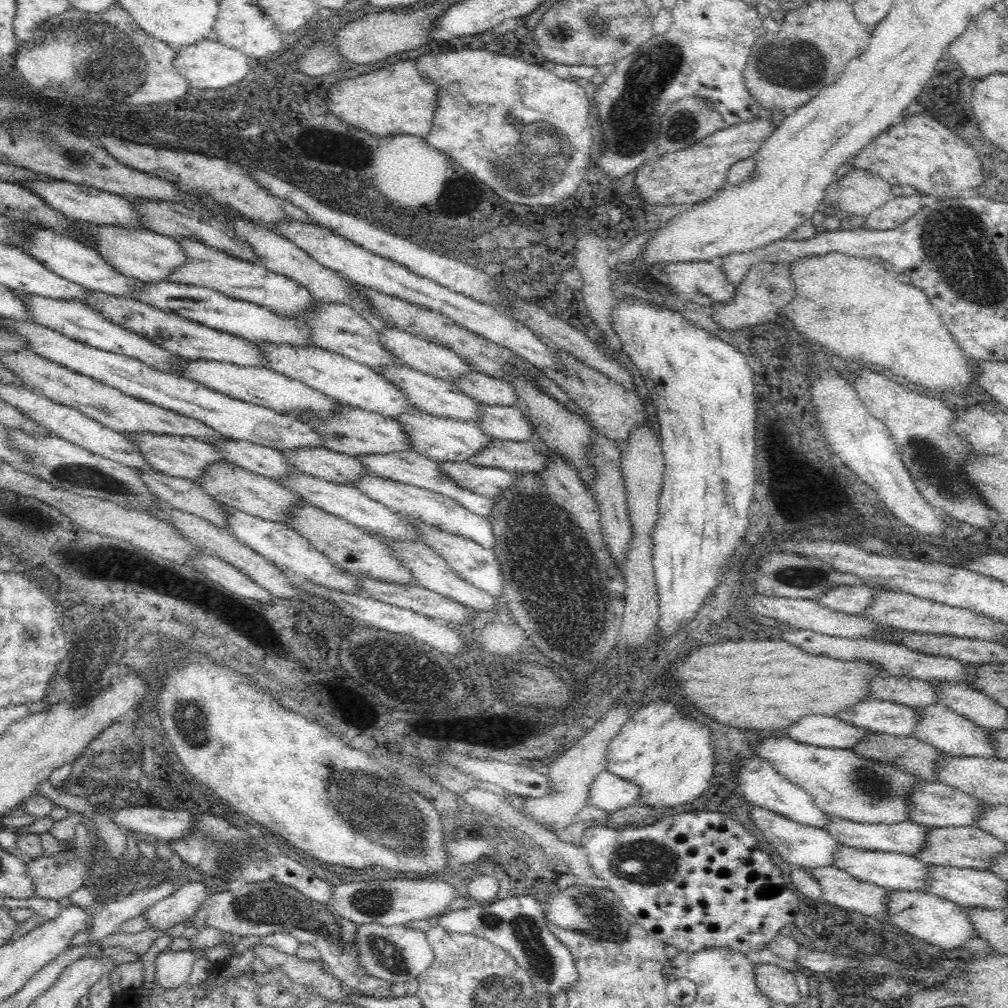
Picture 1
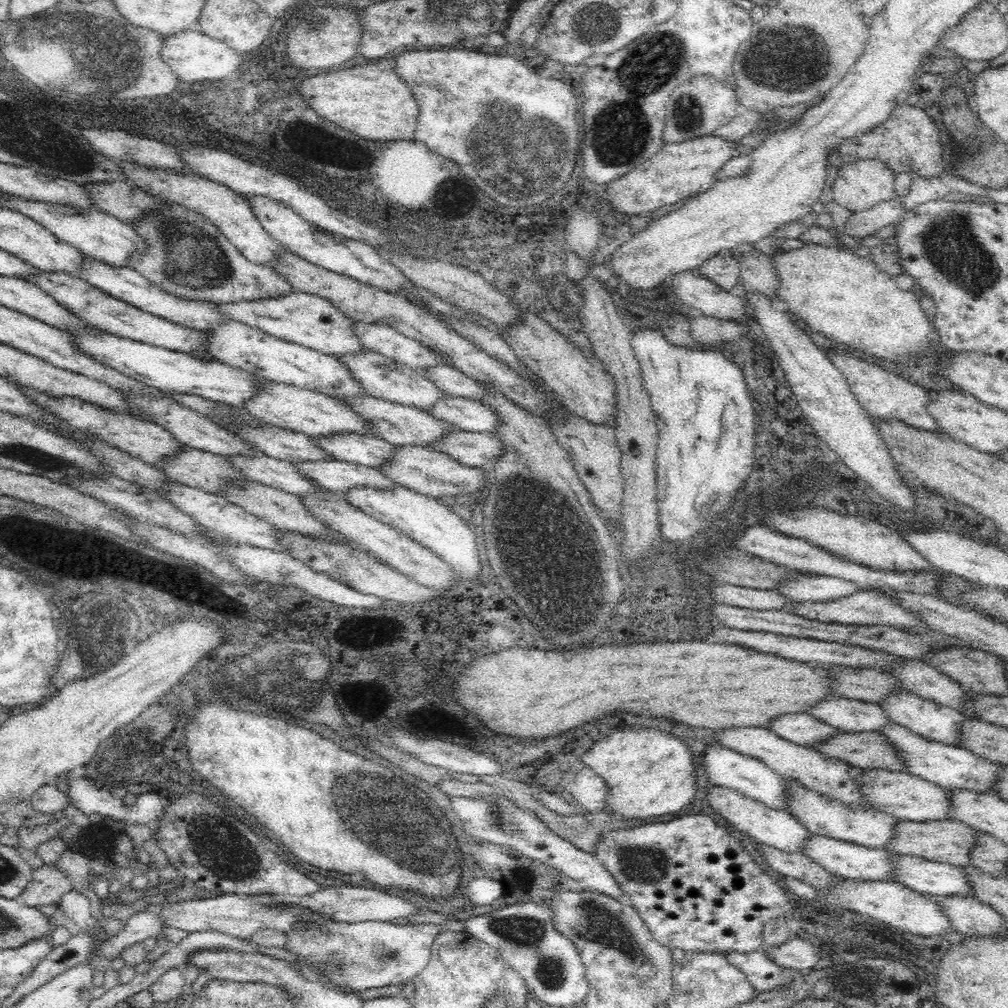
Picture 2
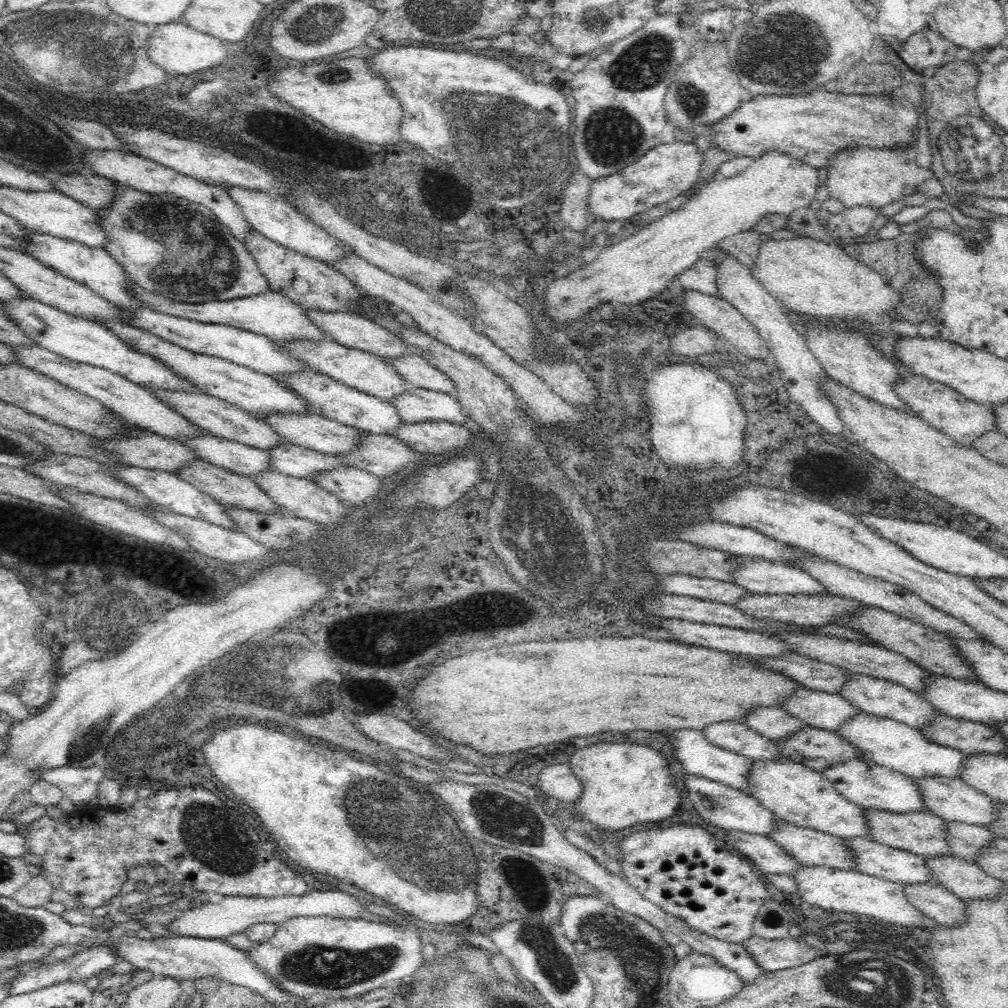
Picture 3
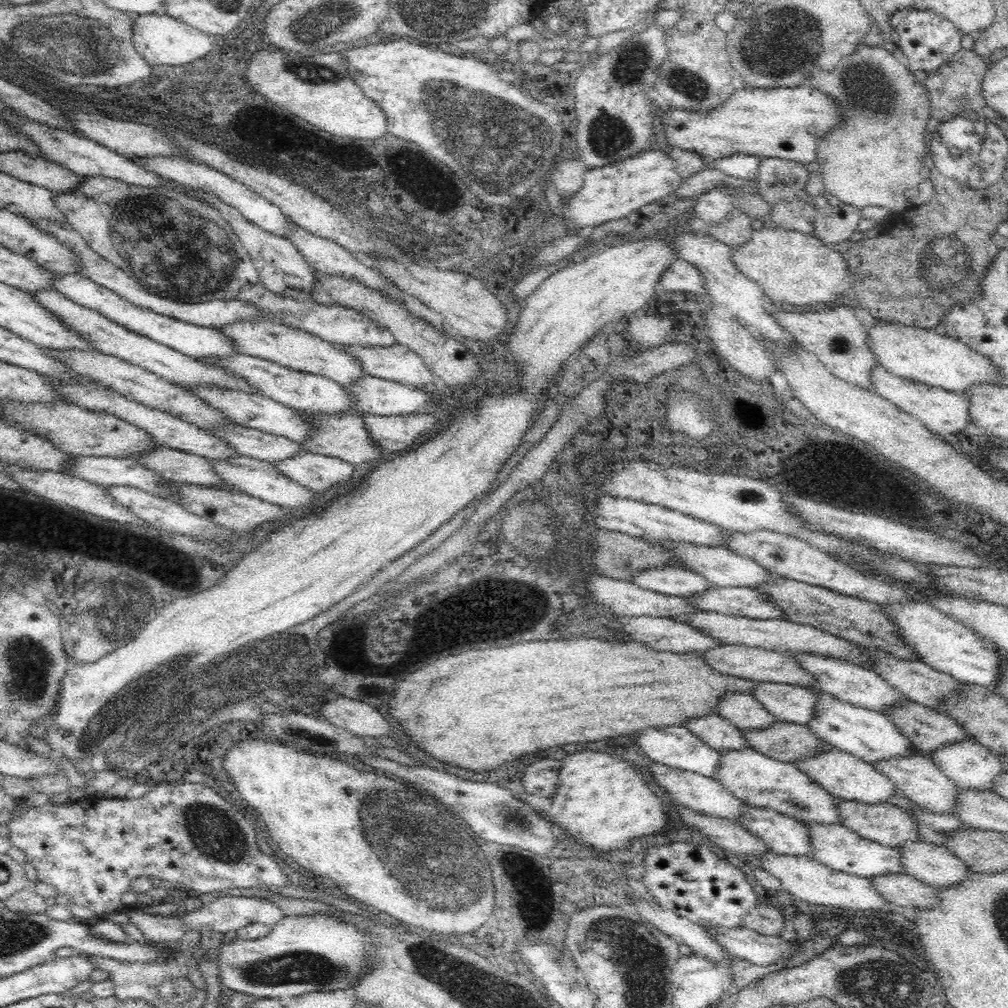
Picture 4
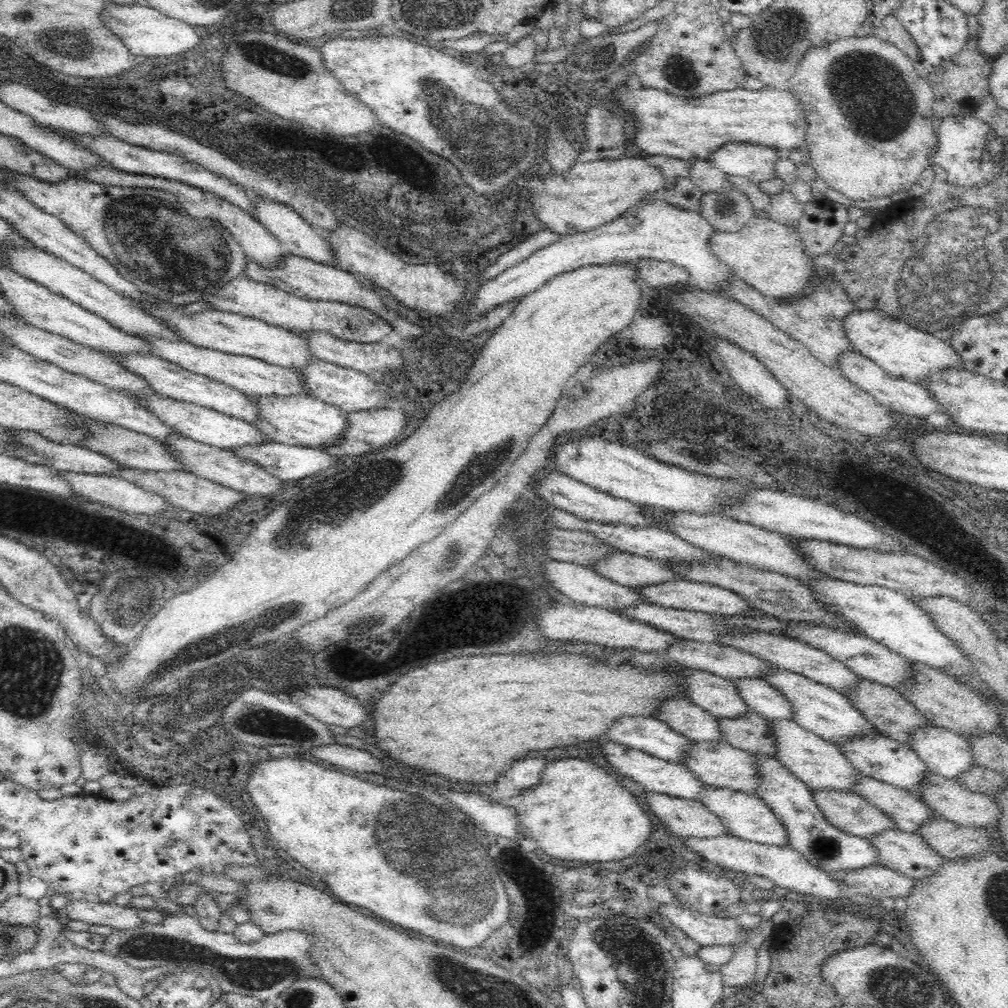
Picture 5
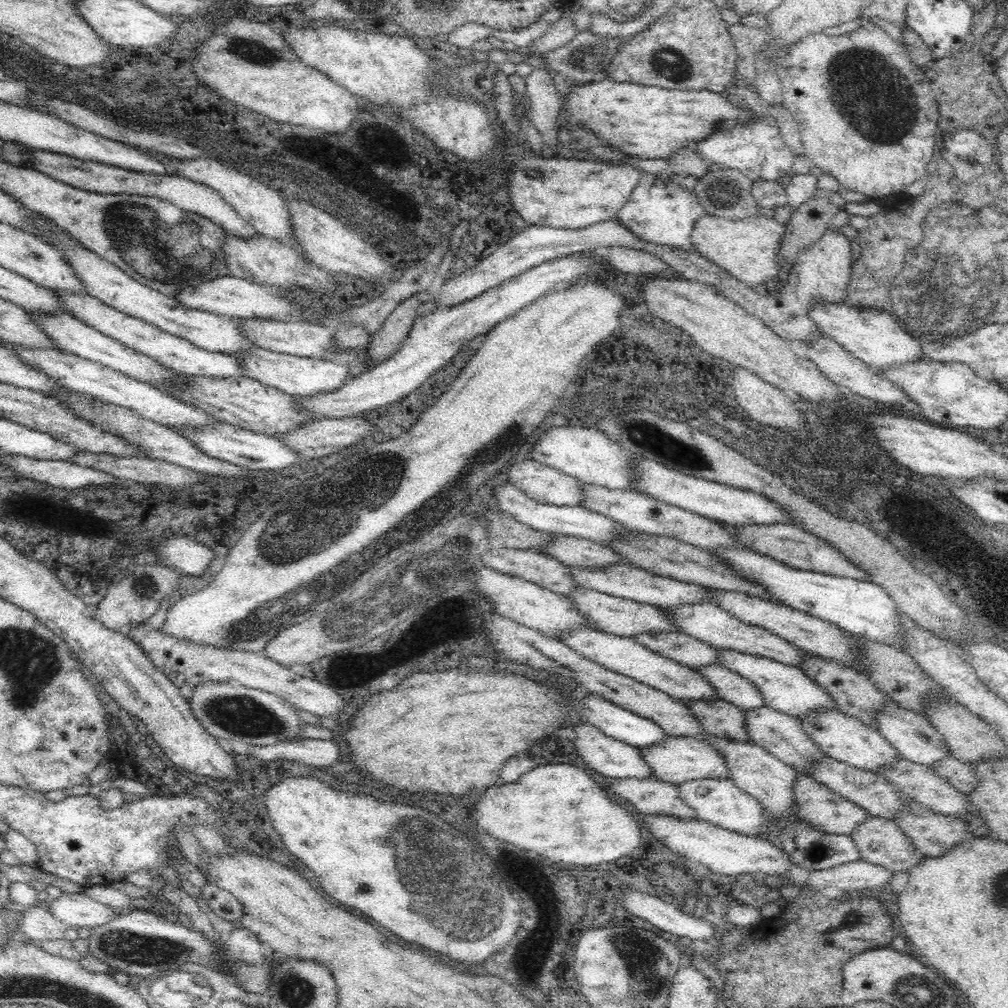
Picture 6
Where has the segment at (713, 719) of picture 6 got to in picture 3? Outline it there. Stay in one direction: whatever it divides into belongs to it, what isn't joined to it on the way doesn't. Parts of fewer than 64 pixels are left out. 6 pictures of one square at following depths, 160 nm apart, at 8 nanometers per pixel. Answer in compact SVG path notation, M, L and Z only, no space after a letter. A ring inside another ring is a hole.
M814 727L804 728L790 738L778 741L776 746L794 763L821 773L840 762L864 760L860 750L838 732Z

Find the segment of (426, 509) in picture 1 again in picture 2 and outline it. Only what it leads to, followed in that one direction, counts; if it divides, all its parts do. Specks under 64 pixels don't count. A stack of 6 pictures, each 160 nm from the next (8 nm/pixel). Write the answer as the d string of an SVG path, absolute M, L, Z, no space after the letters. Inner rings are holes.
M344 460L298 461L297 470L311 478L318 486L333 492L349 491L366 486L374 489L393 489L397 484L380 469Z

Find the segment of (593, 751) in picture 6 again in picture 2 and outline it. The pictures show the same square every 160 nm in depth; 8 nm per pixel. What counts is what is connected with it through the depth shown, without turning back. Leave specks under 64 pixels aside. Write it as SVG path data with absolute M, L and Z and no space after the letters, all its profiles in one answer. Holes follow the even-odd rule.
M710 786L710 788L708 788L708 804L710 804L710 809L714 810L717 814L720 814L720 816L723 816L729 824L732 824L731 827L733 829L736 828L740 835L748 834L748 836L752 836L756 842L762 845L772 846L782 852L803 853L803 848L807 845L809 838L812 836L812 834L808 832L808 829L789 812L773 810L762 802L751 800L734 790L723 788L723 786Z

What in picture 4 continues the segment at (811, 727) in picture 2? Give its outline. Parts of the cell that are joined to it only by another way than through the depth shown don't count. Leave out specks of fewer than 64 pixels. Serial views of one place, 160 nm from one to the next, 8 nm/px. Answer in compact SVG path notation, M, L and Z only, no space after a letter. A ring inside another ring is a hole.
M726 693L717 706L717 713L727 718L732 725L746 730L766 730L780 722L748 693Z

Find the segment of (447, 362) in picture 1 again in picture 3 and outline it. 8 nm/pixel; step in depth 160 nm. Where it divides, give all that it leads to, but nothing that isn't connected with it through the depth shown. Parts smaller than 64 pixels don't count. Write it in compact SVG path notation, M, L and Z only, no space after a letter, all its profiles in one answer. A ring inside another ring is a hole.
M311 310L308 311L308 316L312 322L330 336L337 344L354 348L360 351L368 352L383 358L400 358L408 354L406 344L392 332L386 330L372 319L362 316L362 314L348 312L328 312Z

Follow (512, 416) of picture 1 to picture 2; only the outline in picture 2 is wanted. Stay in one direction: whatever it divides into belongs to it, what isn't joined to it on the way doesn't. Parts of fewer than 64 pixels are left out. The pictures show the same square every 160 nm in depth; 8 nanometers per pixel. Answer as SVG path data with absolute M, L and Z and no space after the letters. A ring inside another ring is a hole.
M448 395L430 410L432 416L470 433L496 433L502 421L495 410L480 401Z

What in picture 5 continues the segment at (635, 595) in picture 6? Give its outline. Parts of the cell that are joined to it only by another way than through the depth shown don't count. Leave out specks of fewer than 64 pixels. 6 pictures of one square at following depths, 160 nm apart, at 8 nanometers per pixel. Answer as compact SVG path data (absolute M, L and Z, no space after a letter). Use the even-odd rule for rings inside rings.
M678 580L672 582L663 582L659 585L641 586L637 591L647 602L658 604L665 607L674 607L682 610L700 611L710 614L720 614L733 617L734 615L745 614L746 611L753 611L756 608L749 605L749 602L739 594L732 592L721 586L710 584L708 582L692 582Z

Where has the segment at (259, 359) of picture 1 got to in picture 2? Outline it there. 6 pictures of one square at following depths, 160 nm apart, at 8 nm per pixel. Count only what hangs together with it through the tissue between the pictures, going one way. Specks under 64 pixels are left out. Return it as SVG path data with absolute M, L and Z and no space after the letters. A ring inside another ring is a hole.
M43 272L40 276L32 278L30 283L37 285L54 298L56 302L59 302L61 306L70 310L70 313L74 313L82 321L99 328L99 330L174 352L209 354L209 340L207 340L205 331L188 328L176 322L169 322L162 317L146 313L132 305L128 305L127 302L104 293L104 291L83 279L71 278L69 274L63 274L62 272L54 272L54 274Z

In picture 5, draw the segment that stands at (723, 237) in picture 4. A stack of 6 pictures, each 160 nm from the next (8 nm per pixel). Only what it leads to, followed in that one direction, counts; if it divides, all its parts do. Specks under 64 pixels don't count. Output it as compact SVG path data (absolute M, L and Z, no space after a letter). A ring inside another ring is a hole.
M738 189L703 193L700 213L714 230L728 233L742 230L756 216L752 203Z

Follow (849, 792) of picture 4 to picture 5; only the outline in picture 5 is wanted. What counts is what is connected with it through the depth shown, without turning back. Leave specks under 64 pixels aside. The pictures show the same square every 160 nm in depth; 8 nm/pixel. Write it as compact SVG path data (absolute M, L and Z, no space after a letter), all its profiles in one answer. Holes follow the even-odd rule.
M794 720L770 721L770 725L772 725L774 739L776 739L777 760L791 774L800 779L808 790L816 792L820 789L830 789L836 792L852 792L855 780L862 774L854 769L854 765L844 757L844 753L838 746L814 735Z

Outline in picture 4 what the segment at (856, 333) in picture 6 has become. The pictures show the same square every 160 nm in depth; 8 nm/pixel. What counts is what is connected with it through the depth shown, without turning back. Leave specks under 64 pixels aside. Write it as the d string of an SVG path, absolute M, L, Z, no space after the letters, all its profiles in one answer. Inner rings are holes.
M878 319L878 324L867 332L869 348L888 372L908 380L923 382L924 385L966 394L972 386L997 384L1002 370L990 358L976 352L956 338L936 334L934 329L921 329L902 324L889 324Z

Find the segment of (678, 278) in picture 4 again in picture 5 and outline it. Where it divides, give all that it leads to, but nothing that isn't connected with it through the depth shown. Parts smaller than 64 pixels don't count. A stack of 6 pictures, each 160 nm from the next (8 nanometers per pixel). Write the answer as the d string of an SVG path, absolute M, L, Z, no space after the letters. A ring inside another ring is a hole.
M641 259L635 261L638 267L641 284L646 284L650 288L660 288L685 284L688 282L689 275L680 266L672 262L663 262L655 259Z

